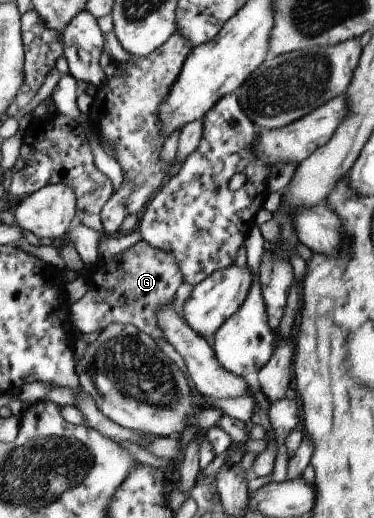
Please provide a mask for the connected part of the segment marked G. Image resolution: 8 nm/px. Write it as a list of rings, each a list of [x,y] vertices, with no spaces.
[[[143,240],[114,259],[97,259],[80,275],[86,292],[69,307],[71,325],[81,337],[91,338],[108,325],[131,324],[152,340],[163,337],[157,314],[172,302],[177,287],[183,283],[179,266],[171,252],[148,245]]]

